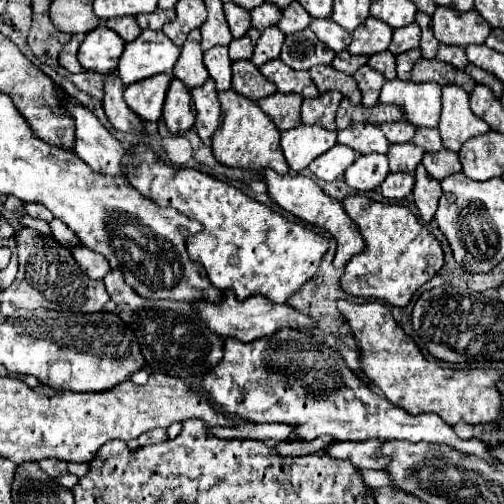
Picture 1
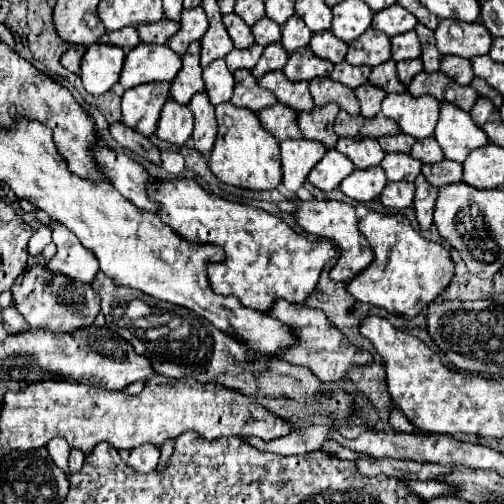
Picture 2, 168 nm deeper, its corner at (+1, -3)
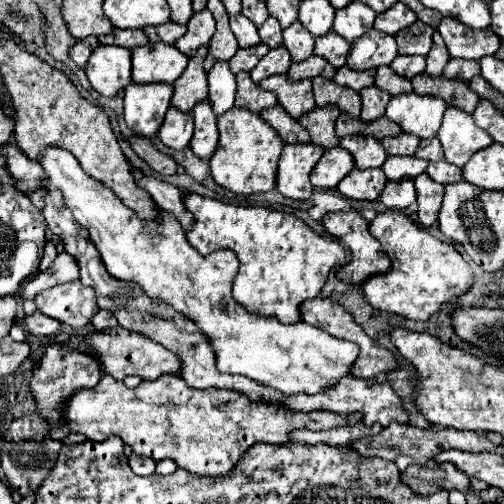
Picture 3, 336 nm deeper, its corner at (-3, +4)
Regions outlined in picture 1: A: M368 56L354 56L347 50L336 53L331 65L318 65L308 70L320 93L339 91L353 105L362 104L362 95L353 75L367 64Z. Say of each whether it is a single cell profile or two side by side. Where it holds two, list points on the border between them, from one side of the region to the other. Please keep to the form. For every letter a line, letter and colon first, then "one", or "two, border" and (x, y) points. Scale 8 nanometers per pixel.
A: two, border (329, 65), (341, 71), (352, 76)

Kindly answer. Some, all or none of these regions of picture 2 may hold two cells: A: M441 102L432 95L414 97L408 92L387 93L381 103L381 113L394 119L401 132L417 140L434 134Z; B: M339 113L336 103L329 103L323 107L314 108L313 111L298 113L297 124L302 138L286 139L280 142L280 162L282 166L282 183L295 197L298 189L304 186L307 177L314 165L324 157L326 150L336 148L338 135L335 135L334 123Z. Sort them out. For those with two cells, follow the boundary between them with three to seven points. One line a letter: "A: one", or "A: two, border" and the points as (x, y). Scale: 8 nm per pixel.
A: one
B: two, border (303, 136), (318, 140), (327, 149)

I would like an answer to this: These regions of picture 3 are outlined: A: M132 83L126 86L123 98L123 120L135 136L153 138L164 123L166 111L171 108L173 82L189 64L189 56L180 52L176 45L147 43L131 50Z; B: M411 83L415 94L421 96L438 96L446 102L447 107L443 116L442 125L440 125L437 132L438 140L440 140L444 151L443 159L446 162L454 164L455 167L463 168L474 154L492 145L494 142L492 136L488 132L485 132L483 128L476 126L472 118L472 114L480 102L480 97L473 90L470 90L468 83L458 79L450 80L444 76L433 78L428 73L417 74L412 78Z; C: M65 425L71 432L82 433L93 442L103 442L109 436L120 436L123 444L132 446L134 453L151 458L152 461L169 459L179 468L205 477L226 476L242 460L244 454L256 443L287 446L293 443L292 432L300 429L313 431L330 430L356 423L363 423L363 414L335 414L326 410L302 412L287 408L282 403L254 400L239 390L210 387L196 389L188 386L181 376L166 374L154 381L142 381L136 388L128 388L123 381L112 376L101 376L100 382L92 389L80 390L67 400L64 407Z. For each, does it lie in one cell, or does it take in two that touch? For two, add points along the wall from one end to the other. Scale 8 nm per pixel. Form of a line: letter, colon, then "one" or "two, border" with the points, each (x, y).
A: two, border (132, 81), (152, 82), (172, 84)
B: two, border (447, 106), (453, 105), (471, 115)
C: one

